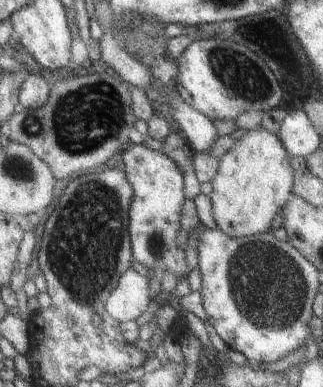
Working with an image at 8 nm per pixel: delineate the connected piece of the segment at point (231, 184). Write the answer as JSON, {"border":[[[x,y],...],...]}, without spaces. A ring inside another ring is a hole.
{"border":[[[267,123],[244,131],[219,158],[216,177],[211,181],[211,214],[218,229],[230,237],[253,236],[272,230],[274,217],[292,195],[295,171],[289,160],[290,155],[279,136],[270,132],[271,128]]]}

